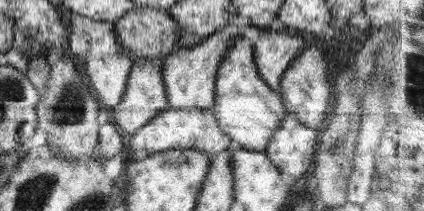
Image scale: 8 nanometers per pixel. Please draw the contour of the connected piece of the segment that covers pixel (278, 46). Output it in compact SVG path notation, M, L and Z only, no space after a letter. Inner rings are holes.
M274 27L260 29L259 39L254 45L254 62L260 78L273 92L280 92L283 72L291 65L291 60L304 50L303 47L305 47L305 37L295 31L275 29Z

